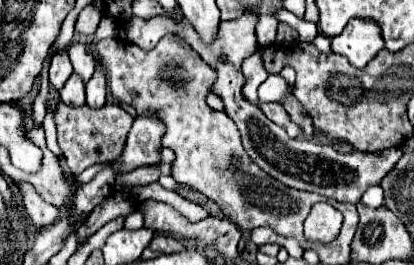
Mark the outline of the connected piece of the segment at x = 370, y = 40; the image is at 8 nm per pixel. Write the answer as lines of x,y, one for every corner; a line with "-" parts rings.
352,20
340,36
332,40
332,52
346,56
348,62
356,68
364,68
380,50
384,40
374,22

